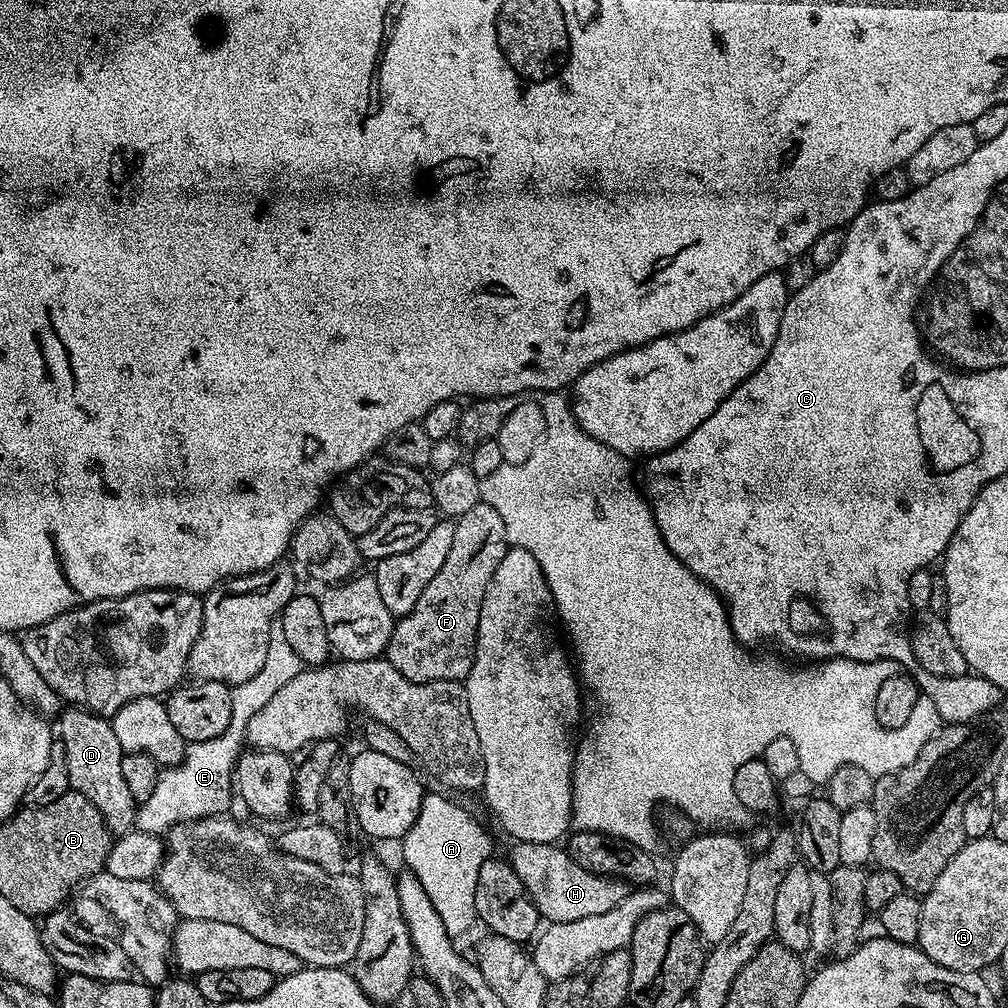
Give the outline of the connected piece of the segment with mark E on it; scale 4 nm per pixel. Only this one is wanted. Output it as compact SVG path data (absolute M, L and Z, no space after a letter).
M277 617L271 623L269 649L262 670L258 670L254 678L232 688L232 717L228 729L218 738L188 744L179 765L165 767L157 775L154 794L150 794L150 798L142 801L136 809L136 828L141 832L164 834L175 824L225 815L234 795L236 762L242 752L240 743L243 745L246 740L244 731L250 718L254 718L254 714L258 714L258 710L262 710L262 706L266 706L266 702L270 702L270 698L274 698L274 694L278 694L278 690L282 690L282 686L286 686L286 682L301 670L298 654L288 645L282 620Z

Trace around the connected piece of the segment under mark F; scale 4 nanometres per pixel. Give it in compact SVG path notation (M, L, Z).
M483 502L476 504L470 510L466 510L466 514L462 514L455 521L456 529L454 530L454 542L450 546L450 554L446 554L446 562L442 562L442 570L438 570L438 574L434 574L434 578L430 578L430 583L426 585L426 590L422 590L422 598L418 598L418 606L414 606L414 610L410 610L410 614L399 617L395 621L392 637L386 649L386 659L395 666L402 674L402 678L406 678L410 682L434 682L435 680L459 680L467 681L472 663L476 657L476 631L478 630L478 618L482 610L482 598L486 598L486 586L490 586L490 582L494 578L494 570L498 570L498 562L502 562L502 558L509 550L509 542L506 538L506 526L502 524L502 518L498 515L498 510L494 510Z

